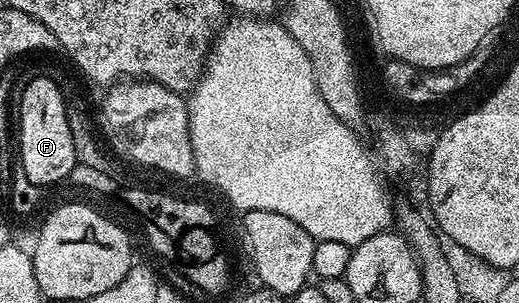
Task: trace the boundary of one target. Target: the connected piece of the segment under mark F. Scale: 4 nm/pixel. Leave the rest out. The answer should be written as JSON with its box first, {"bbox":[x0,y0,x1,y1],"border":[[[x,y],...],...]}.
{"bbox":[18,77,78,187],"border":[[[34,77],[22,89],[22,102],[18,105],[18,149],[22,152],[20,163],[32,183],[43,187],[54,185],[57,181],[66,181],[71,176],[78,156],[72,143],[72,131],[68,127],[66,100],[59,82],[50,77]]]}

